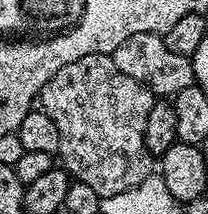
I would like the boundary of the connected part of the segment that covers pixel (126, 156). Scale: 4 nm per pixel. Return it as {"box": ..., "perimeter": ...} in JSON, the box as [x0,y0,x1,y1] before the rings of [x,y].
{"box":[38,54,154,198],"perimeter":[[[91,54],[90,56],[82,56],[78,60],[74,60],[70,64],[66,64],[63,68],[52,77],[43,90],[40,91],[38,99],[39,105],[48,113],[50,120],[54,120],[54,125],[58,127],[58,140],[60,141],[59,161],[62,160],[63,169],[67,170],[69,175],[75,181],[82,184],[90,184],[90,188],[94,188],[94,192],[98,192],[101,198],[109,198],[118,192],[126,192],[126,188],[132,188],[138,184],[142,184],[142,180],[146,180],[150,176],[151,168],[154,166],[153,155],[149,154],[148,149],[144,147],[144,132],[146,130],[146,116],[150,116],[150,108],[154,101],[154,95],[143,82],[131,79],[125,73],[120,72],[115,67],[114,60],[107,54]]]}

